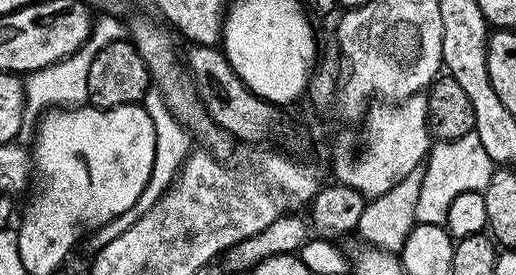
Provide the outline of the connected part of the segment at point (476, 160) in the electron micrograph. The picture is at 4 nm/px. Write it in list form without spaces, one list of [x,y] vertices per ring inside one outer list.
[[[476,131],[461,138],[434,142],[422,170],[419,202],[416,205],[417,223],[446,224],[450,205],[456,197],[471,191],[483,193],[494,170],[494,161],[487,156]]]

